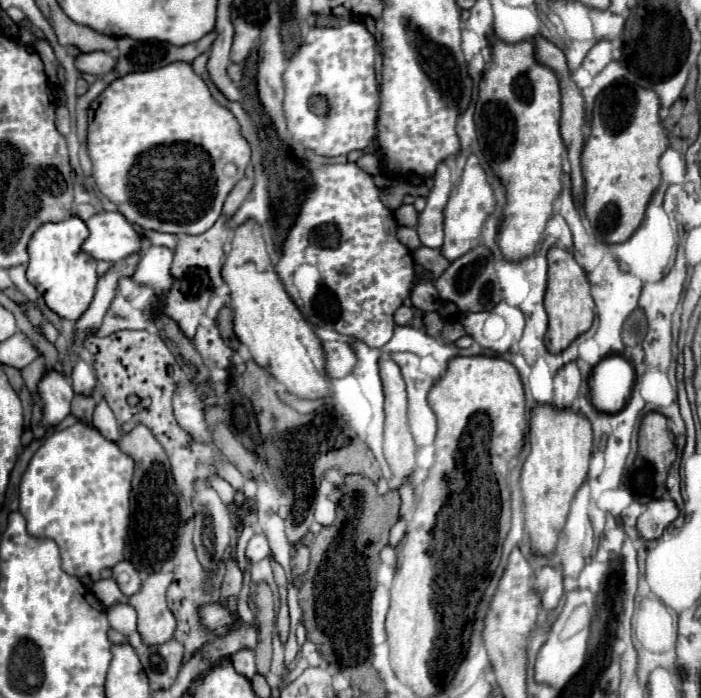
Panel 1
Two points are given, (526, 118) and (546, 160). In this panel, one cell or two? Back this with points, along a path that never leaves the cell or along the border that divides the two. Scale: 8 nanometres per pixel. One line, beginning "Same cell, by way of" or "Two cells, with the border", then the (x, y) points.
Same cell, by way of (543, 122)

